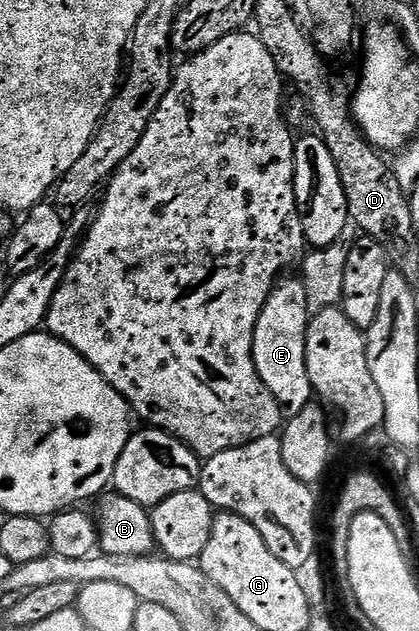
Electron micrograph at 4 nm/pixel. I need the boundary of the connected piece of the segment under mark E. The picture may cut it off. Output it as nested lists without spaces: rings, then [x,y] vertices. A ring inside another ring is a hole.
[[[284,277],[271,291],[261,308],[261,316],[253,332],[253,364],[257,368],[257,376],[269,388],[269,392],[277,400],[280,411],[287,418],[297,416],[307,406],[312,405],[313,398],[307,394],[309,368],[305,360],[305,344],[307,343],[307,297],[303,294],[303,279]]]

